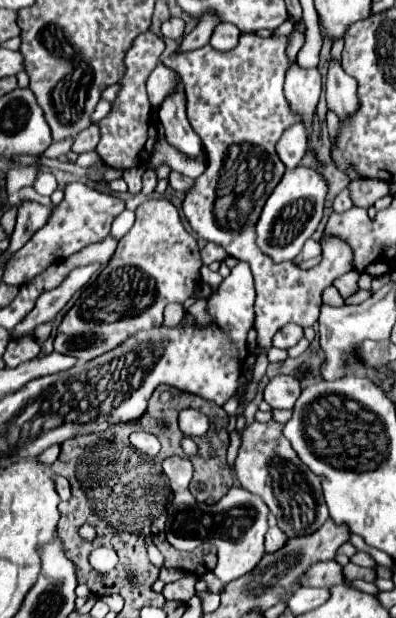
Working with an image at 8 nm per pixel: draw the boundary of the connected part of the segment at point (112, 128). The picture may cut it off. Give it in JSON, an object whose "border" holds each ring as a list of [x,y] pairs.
{"border":[[[143,32],[141,36],[137,36],[131,44],[131,48],[127,50],[125,56],[125,74],[119,80],[119,92],[117,98],[111,106],[111,112],[99,122],[101,128],[101,140],[95,148],[95,152],[99,154],[99,158],[117,170],[129,170],[133,166],[143,166],[147,156],[153,152],[153,146],[157,142],[157,130],[153,126],[151,120],[151,104],[145,92],[145,82],[147,76],[157,68],[159,64],[159,56],[165,50],[165,42],[155,36],[153,32]]]}

